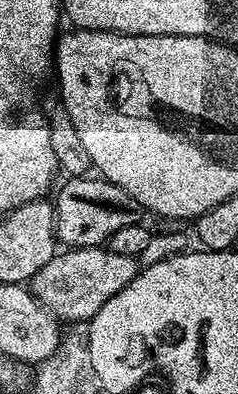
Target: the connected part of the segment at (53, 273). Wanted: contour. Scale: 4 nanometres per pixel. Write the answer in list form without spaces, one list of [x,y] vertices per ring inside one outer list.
[[[110,246],[73,247],[60,250],[30,280],[29,287],[36,299],[60,321],[68,319],[71,325],[83,325],[95,316],[97,309],[114,297],[137,277],[141,263],[134,255],[113,253]]]

